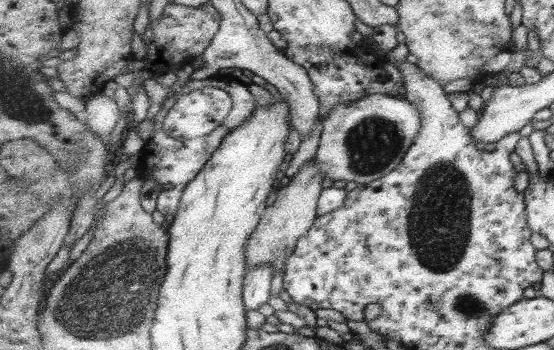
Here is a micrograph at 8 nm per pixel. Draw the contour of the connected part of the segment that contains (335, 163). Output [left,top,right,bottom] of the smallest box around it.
[316,93,422,184]

